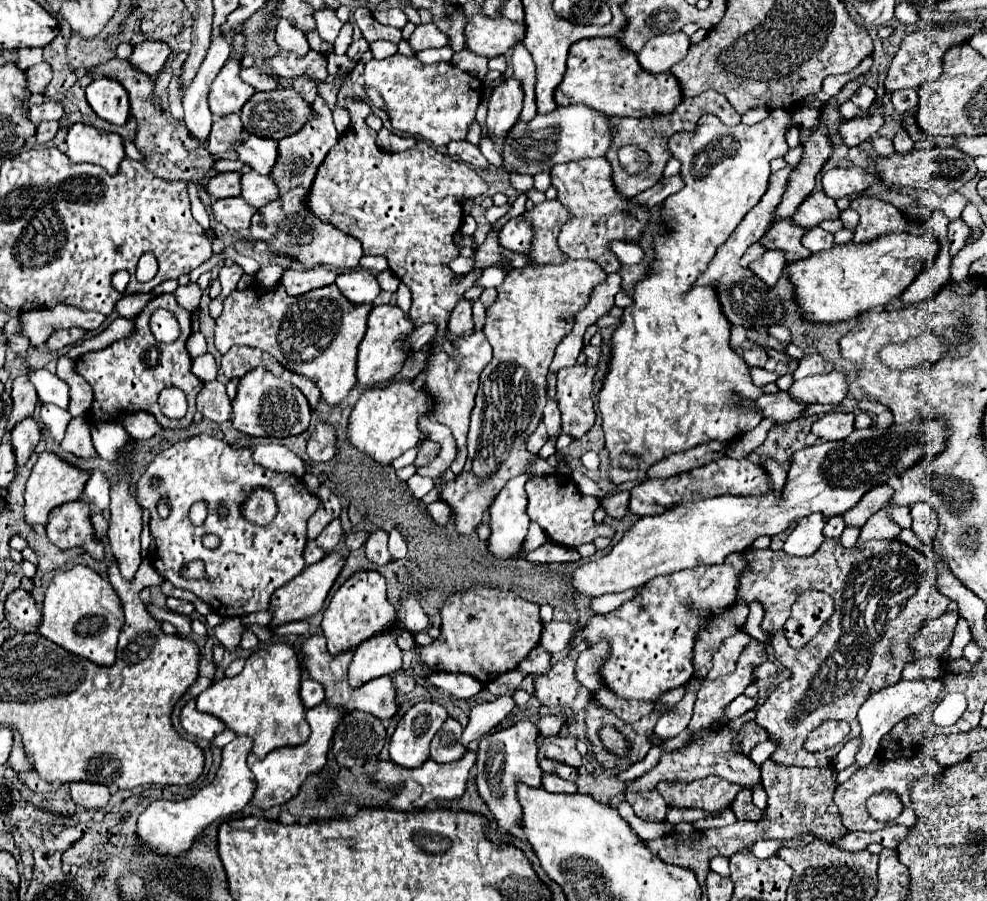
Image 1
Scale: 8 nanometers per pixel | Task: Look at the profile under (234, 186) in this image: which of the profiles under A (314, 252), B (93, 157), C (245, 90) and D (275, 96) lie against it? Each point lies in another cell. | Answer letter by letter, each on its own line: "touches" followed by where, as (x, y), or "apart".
A: apart
B: apart
C: apart
D: apart

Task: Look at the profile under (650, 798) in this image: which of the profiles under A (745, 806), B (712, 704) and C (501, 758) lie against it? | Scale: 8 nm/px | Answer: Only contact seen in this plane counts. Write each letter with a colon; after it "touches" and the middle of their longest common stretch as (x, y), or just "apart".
A: apart
B: touches (640, 791)
C: apart

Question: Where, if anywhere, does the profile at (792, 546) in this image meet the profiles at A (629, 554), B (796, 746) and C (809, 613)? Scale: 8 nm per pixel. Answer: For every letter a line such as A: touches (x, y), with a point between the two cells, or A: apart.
A: touches (811, 514)
B: touches (802, 556)
C: apart

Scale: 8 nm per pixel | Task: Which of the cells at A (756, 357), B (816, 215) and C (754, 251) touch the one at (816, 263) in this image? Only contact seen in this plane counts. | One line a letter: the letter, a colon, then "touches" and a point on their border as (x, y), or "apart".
A: apart
B: apart
C: apart

